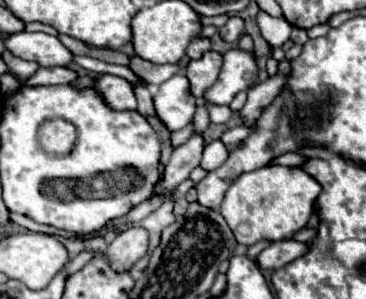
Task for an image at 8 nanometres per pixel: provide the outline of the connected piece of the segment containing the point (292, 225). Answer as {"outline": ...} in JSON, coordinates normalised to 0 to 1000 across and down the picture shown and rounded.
{"outline":[[[716,559],[661,579],[661,592],[623,625],[607,672],[607,726],[661,819],[683,826],[716,799],[765,806],[842,746],[869,645],[874,619],[852,592],[836,592],[814,559]]]}

